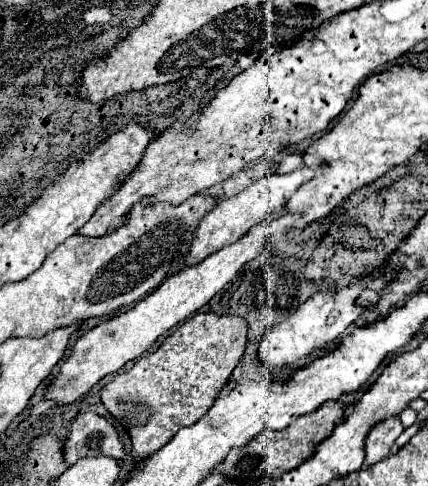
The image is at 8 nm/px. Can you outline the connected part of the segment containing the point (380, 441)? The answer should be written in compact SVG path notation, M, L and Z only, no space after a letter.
M399 417L383 419L381 423L373 425L365 437L365 467L385 459L389 455L389 447L401 433L403 425L399 423Z

